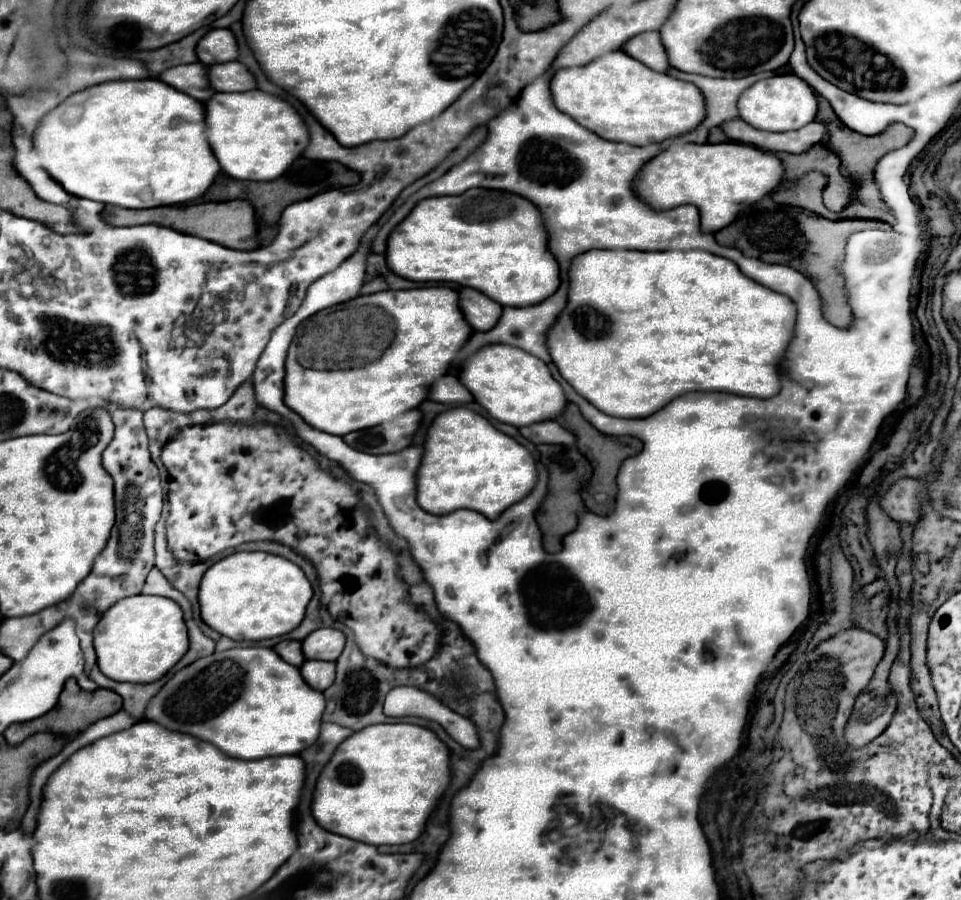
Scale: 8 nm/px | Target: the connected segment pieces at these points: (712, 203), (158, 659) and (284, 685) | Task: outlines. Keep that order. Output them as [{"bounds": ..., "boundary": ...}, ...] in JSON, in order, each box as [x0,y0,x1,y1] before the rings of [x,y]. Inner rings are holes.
[{"bounds":[637,141,783,233],"boundary":[[[735,141],[727,143],[685,143],[673,145],[663,155],[651,159],[637,175],[637,195],[655,209],[695,205],[701,215],[701,231],[717,233],[727,227],[739,211],[773,193],[783,179],[781,161],[767,151]]]},{"bounds":[93,597,189,683],"boundary":[[[125,597],[105,611],[93,631],[99,669],[115,681],[153,683],[159,681],[187,651],[189,637],[183,611],[167,597]]]},{"bounds":[145,647,327,759],"boundary":[[[237,647],[197,659],[187,669],[177,671],[149,701],[145,715],[149,721],[155,721],[171,731],[189,733],[197,739],[209,741],[231,757],[263,759],[275,755],[297,755],[311,747],[319,737],[325,705],[327,701],[323,693],[313,691],[313,687],[301,679],[301,671],[285,663],[273,649]]]}]

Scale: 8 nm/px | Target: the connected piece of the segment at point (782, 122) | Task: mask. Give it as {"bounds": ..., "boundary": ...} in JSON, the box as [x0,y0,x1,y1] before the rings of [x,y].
{"bounds":[737,73,817,131],"boundary":[[[785,73],[757,81],[749,89],[745,89],[745,93],[741,93],[739,97],[737,107],[741,119],[753,127],[759,127],[763,131],[793,131],[815,121],[817,97],[809,83],[805,83],[805,79],[795,73]]]}

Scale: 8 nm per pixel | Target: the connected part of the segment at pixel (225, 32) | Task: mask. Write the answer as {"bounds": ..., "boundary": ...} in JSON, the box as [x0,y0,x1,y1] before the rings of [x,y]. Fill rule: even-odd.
{"bounds":[197,29,239,65],"boundary":[[[213,29],[197,45],[197,57],[205,65],[219,65],[239,59],[239,45],[231,29]]]}

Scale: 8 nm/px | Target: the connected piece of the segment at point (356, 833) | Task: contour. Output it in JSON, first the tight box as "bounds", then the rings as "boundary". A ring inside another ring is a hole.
{"bounds":[311,723,449,847],"boundary":[[[381,723],[353,733],[337,747],[317,779],[311,809],[317,823],[337,835],[375,847],[403,845],[423,835],[427,819],[449,783],[449,749],[431,729]]]}

